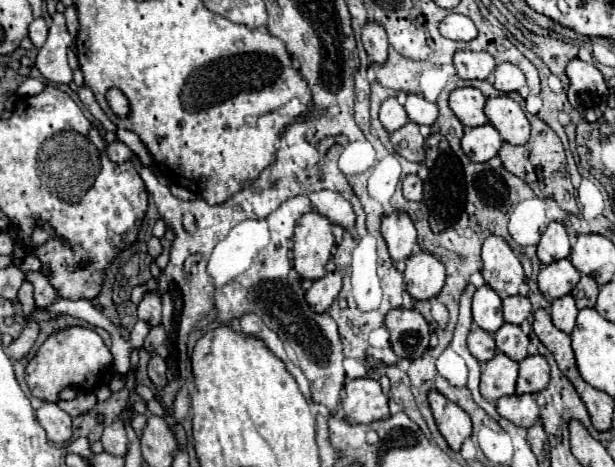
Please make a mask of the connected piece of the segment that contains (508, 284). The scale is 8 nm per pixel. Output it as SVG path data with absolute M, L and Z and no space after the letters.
M490 235L482 245L482 275L486 283L504 299L516 295L524 277L520 259L498 235Z

